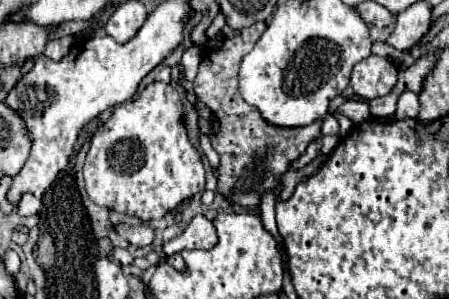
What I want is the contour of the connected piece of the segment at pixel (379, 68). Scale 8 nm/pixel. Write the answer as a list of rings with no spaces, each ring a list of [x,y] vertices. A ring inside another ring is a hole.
[[[369,55],[353,67],[351,87],[359,97],[371,101],[375,97],[389,95],[393,85],[397,85],[397,75],[399,69],[393,61],[379,55]]]

